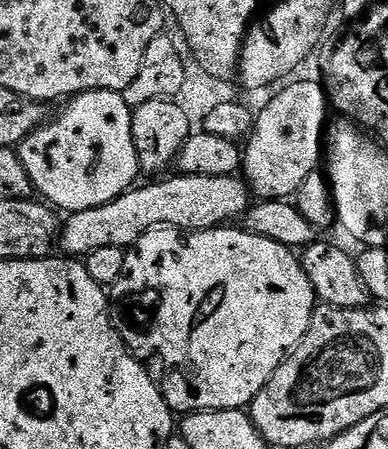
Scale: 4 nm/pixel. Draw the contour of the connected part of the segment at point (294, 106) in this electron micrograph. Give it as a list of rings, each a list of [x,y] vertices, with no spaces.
[[[296,85],[255,114],[252,132],[242,149],[242,177],[257,198],[291,198],[302,187],[302,179],[317,172],[328,113],[330,103],[322,98],[320,89],[315,85]]]

